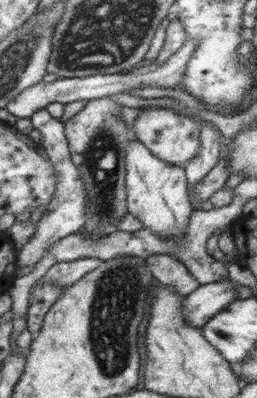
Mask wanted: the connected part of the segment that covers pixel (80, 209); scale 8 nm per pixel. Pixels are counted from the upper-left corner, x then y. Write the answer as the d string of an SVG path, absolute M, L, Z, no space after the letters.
M47 109L39 110L31 119L33 128L41 132L41 145L44 147L48 158L53 161L58 174L58 185L48 211L43 212L38 223L36 233L31 240L18 252L19 267L30 267L39 262L46 255L46 250L58 240L80 232L88 221L86 219L88 209L88 190L78 166L73 162L69 152L69 143L66 138L65 122L55 119Z

